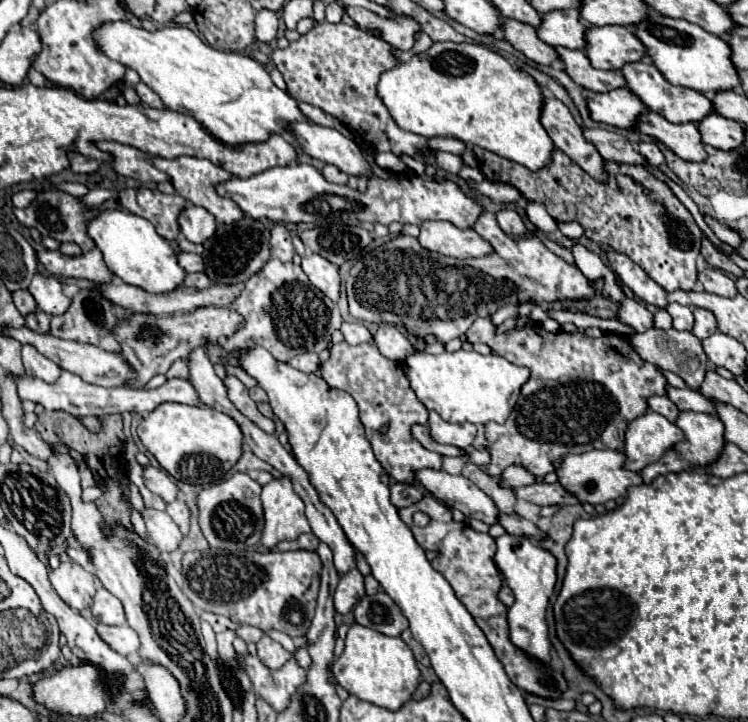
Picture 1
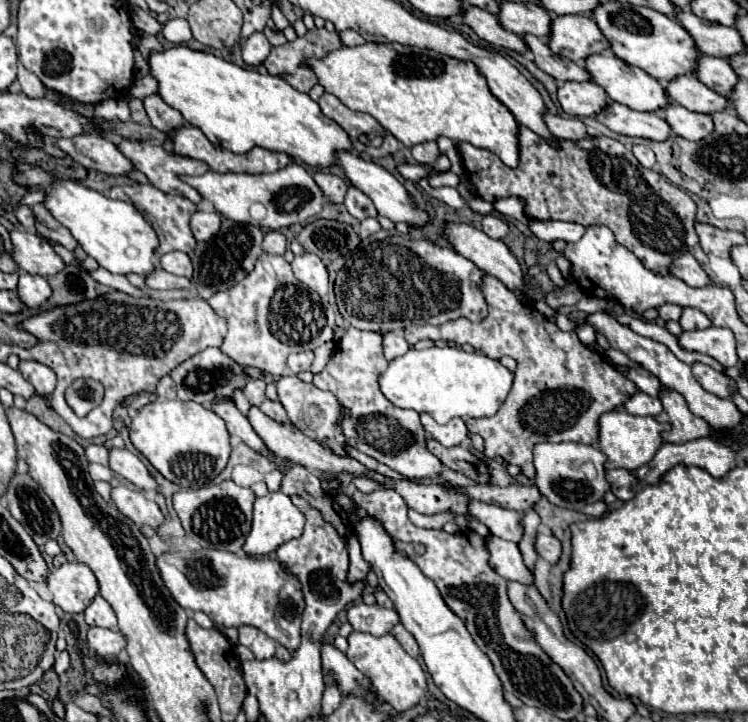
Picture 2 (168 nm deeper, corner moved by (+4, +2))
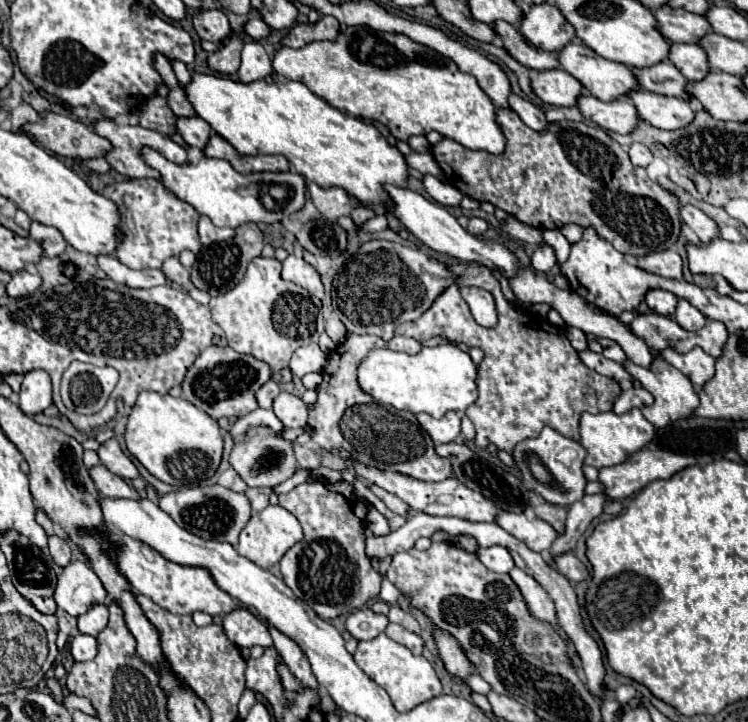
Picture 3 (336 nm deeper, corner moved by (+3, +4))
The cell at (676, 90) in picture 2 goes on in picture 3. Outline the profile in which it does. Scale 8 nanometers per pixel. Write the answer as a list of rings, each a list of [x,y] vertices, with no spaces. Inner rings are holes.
[[[662,60],[654,66],[638,68],[634,72],[634,76],[636,76],[636,82],[642,90],[650,90],[650,92],[656,92],[656,94],[674,96],[674,98],[682,98],[682,100],[690,98],[684,92],[686,78],[682,78],[682,74],[676,70],[676,66],[670,64],[668,60]]]

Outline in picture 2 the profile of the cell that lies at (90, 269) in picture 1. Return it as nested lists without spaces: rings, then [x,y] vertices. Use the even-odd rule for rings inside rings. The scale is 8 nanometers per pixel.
[[[15,228],[11,232],[11,240],[15,246],[13,260],[19,268],[27,270],[29,274],[39,276],[55,276],[65,268],[65,262],[55,254],[55,250],[37,234]]]

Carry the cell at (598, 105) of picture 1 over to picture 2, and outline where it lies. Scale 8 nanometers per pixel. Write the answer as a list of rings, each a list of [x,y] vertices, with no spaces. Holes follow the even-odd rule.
[[[565,82],[559,86],[559,104],[569,116],[597,116],[609,104],[609,96],[593,82]]]

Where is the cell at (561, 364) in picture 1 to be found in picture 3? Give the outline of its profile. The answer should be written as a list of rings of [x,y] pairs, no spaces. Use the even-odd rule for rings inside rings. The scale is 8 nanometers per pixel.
[[[448,262],[448,268],[456,274],[456,282],[434,300],[434,306],[430,306],[422,318],[404,322],[396,328],[396,334],[416,340],[446,336],[468,348],[478,346],[484,352],[484,360],[478,364],[478,400],[466,408],[466,416],[476,426],[474,444],[478,448],[488,448],[488,442],[492,442],[500,450],[512,452],[520,440],[536,436],[544,426],[554,428],[566,438],[580,440],[578,422],[582,412],[612,410],[612,404],[620,394],[618,382],[588,370],[570,346],[562,328],[552,326],[534,312],[524,312],[510,304],[500,290],[500,282],[486,266]],[[464,284],[476,284],[478,288],[492,292],[498,306],[496,328],[476,324],[468,304],[460,298],[460,286]]]

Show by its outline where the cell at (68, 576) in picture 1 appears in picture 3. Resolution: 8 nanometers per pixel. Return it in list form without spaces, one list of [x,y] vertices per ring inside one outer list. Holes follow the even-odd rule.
[[[70,562],[58,576],[56,604],[70,616],[80,616],[90,606],[106,600],[106,590],[94,570],[84,562]]]

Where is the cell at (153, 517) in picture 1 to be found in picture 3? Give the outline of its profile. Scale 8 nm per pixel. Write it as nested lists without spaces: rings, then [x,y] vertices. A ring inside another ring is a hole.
[[[102,464],[92,466],[88,472],[90,472],[90,478],[94,480],[94,484],[96,484],[96,488],[98,488],[100,494],[110,496],[110,498],[136,498],[136,500],[140,498],[138,492],[126,480],[122,480],[116,474],[112,474]]]

